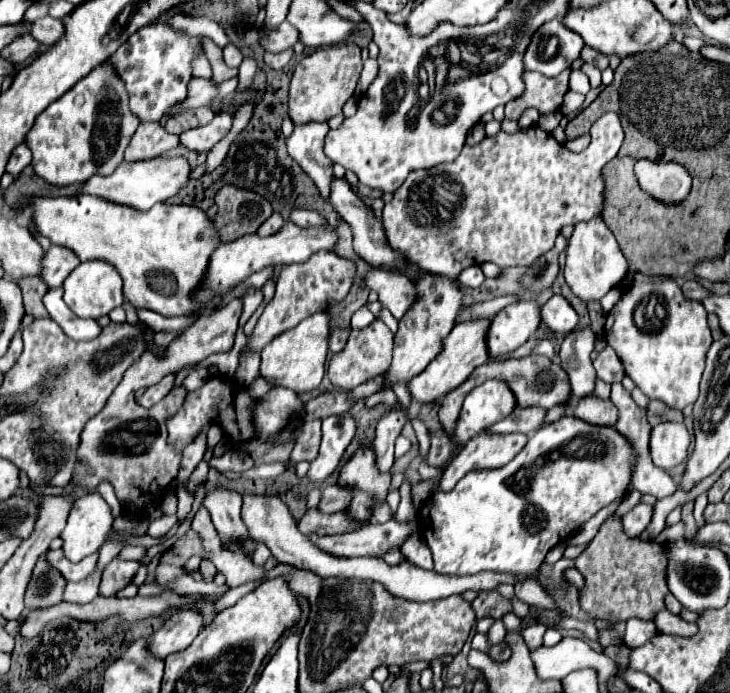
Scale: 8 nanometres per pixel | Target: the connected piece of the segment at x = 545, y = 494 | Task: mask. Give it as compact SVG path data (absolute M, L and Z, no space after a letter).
M563 416L539 428L507 466L497 470L473 470L463 476L451 492L433 492L421 508L421 534L433 552L435 572L461 576L487 570L511 574L529 574L537 570L553 546L565 542L603 506L627 492L633 458L631 446L615 428L591 426L575 416Z

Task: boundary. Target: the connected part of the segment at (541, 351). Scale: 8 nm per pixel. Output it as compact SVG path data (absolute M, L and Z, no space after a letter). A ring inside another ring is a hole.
M543 339L532 351L533 355L545 355L550 359L556 358L551 339Z

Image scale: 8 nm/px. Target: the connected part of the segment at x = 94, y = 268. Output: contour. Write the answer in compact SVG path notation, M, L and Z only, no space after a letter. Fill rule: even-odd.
M91 260L91 262L83 262L79 264L63 282L63 300L65 304L73 310L75 316L79 318L99 318L109 314L113 308L123 304L123 290L121 290L123 282L119 272L111 266L105 264L103 260Z

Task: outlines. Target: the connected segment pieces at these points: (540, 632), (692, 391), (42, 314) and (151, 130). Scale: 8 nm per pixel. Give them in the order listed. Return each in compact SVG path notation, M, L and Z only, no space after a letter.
M531 624L531 626L527 626L527 628L523 630L523 640L525 640L525 644L527 644L529 650L535 650L535 648L543 646L545 630L547 630L547 628L541 626L541 624Z
M651 278L645 286L629 288L619 304L609 312L605 322L605 336L609 346L621 358L627 376L639 386L649 400L661 400L673 410L683 410L699 396L699 382L705 368L705 354L711 346L711 330L707 326L707 312L701 302L687 300L671 278Z
M31 276L31 278L17 280L17 286L21 288L21 294L23 294L23 308L25 308L25 312L31 314L33 318L47 318L47 310L45 310L43 302L41 302L45 292L49 290L47 284L41 278Z
M147 122L135 130L135 134L125 150L125 160L137 162L137 160L157 158L157 156L163 156L165 152L177 148L177 144L179 144L179 138L165 132L159 122L153 122L153 124Z

